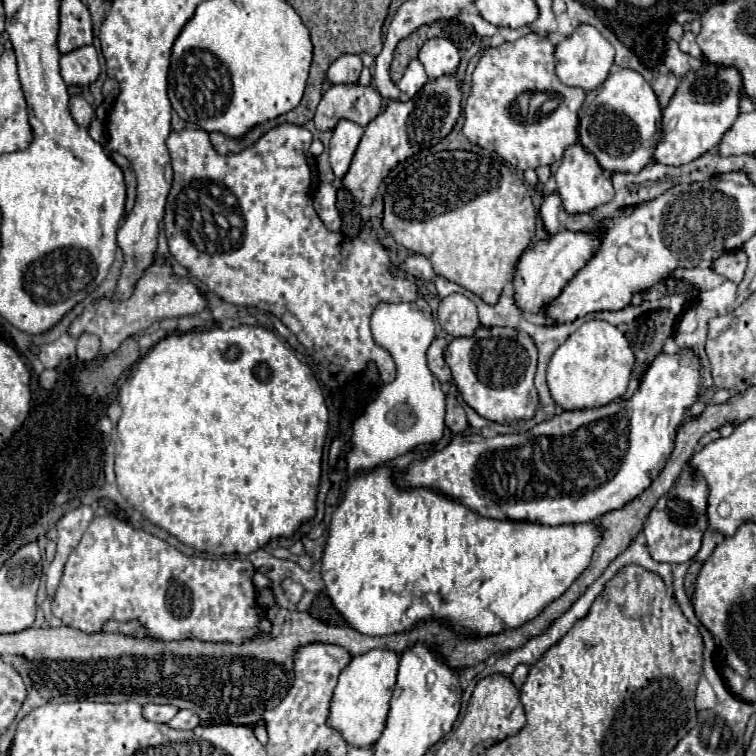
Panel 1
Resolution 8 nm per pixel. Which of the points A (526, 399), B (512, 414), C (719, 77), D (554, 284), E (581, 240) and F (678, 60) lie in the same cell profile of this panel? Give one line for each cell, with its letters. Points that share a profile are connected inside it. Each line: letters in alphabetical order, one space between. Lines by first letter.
A B
C
D E
F

